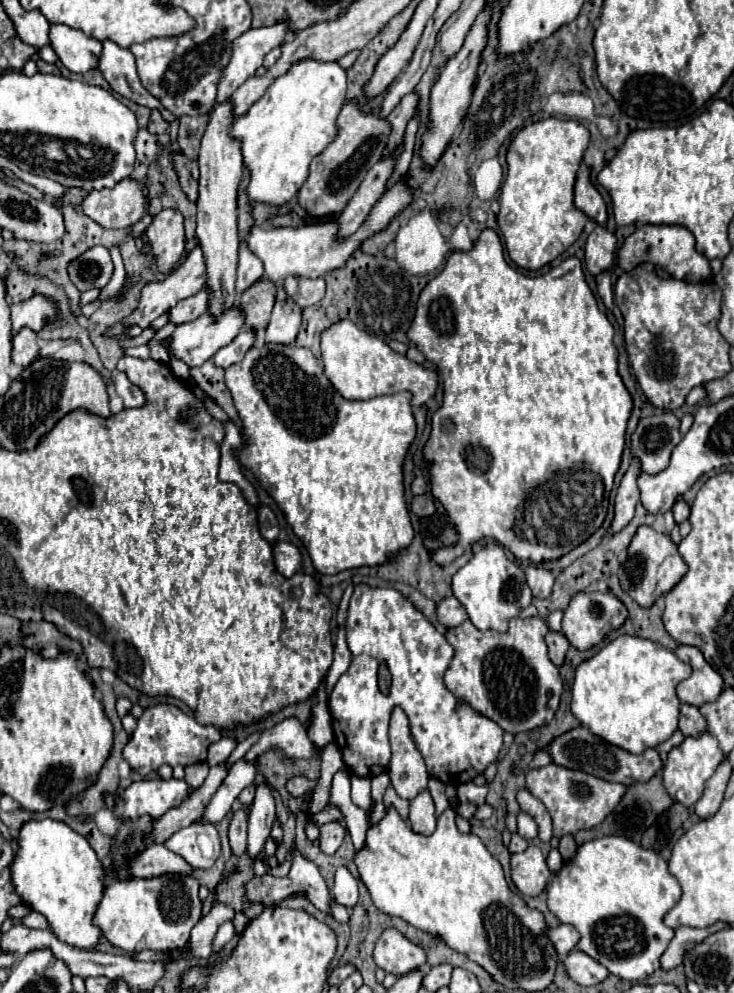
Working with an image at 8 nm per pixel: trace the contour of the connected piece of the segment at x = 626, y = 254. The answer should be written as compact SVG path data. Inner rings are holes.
M655 224L639 226L629 238L625 238L623 246L617 250L615 262L621 272L631 272L639 264L653 264L669 272L673 278L685 282L705 282L711 278L709 260L695 250L695 238L685 226L655 226Z

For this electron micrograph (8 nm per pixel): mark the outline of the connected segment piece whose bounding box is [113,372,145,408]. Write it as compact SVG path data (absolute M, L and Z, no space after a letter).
M119 372L117 376L115 376L115 390L117 390L117 394L123 398L123 402L125 402L125 408L141 408L141 406L145 406L143 402L145 402L145 396L143 396L143 392L141 392L141 388L137 388L135 384L131 384L129 382L129 378L123 374L123 372Z

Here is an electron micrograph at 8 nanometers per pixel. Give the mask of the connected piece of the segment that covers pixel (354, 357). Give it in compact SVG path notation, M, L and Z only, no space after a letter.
M337 322L325 330L321 336L321 352L325 374L345 400L371 400L407 390L413 394L413 406L421 406L435 396L437 374L433 370L427 370L411 362L407 356L393 352L381 338L369 336L353 322Z

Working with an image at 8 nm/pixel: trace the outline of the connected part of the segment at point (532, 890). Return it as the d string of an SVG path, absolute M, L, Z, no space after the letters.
M529 844L525 852L511 856L511 876L525 896L539 896L545 890L551 872L541 850L535 844Z

